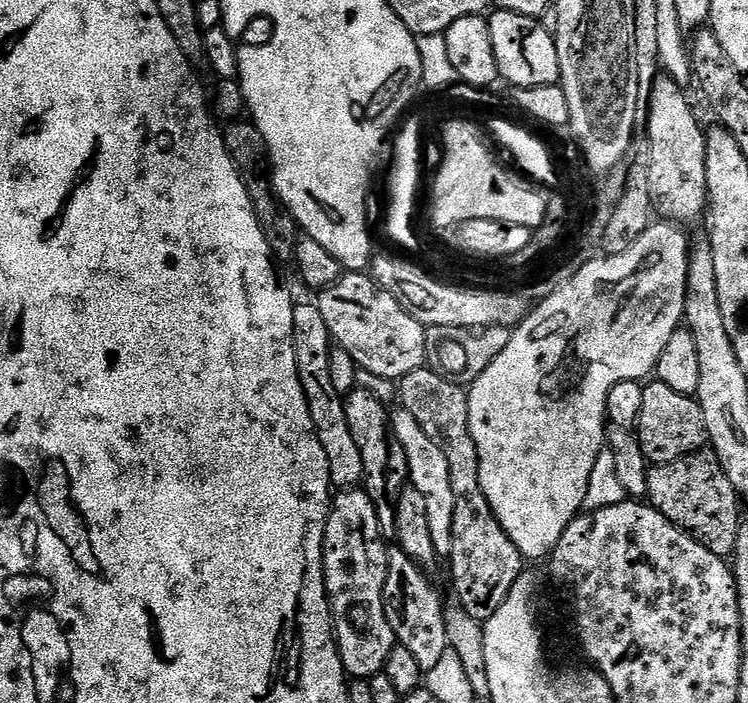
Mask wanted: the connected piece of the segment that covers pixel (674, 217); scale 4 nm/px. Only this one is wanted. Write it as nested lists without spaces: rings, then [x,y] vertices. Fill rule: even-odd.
[[[665,74],[657,75],[656,81],[652,84],[652,92],[646,97],[646,108],[648,104],[648,160],[644,164],[646,170],[646,182],[650,186],[650,202],[652,211],[657,217],[663,218],[668,222],[685,222],[684,220],[696,220],[705,215],[708,207],[708,187],[706,186],[706,130],[703,125],[693,117],[689,103],[686,102],[686,91],[674,78]]]

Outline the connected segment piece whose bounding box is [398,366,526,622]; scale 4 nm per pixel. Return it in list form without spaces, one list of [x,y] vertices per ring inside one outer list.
[[[423,367],[403,376],[398,381],[400,388],[399,407],[404,408],[414,419],[418,426],[426,430],[427,436],[438,445],[438,450],[446,454],[446,463],[450,465],[450,486],[454,486],[454,550],[450,557],[452,563],[452,588],[456,591],[456,600],[459,611],[470,614],[470,617],[478,621],[486,621],[506,602],[514,582],[518,582],[521,572],[525,571],[526,561],[524,556],[510,542],[506,530],[498,522],[490,502],[486,502],[486,494],[480,485],[480,471],[478,470],[478,450],[474,438],[470,434],[468,425],[468,394],[461,385],[454,382],[446,382],[434,371],[433,368]]]

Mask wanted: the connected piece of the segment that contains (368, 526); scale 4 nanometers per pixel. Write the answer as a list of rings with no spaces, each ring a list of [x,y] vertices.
[[[357,486],[347,490],[340,490],[333,495],[328,510],[328,521],[326,522],[326,534],[324,535],[324,585],[328,591],[328,604],[332,608],[332,627],[336,633],[336,649],[344,663],[344,671],[352,678],[371,678],[381,675],[386,666],[386,658],[390,658],[390,650],[397,647],[396,635],[386,618],[384,609],[384,583],[388,577],[388,548],[385,537],[380,535],[380,523],[374,502],[368,496],[363,487]]]

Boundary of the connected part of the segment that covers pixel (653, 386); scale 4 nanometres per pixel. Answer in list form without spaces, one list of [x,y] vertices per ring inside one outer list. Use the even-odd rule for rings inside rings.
[[[657,379],[645,383],[643,390],[642,410],[635,424],[634,431],[636,441],[642,446],[642,454],[648,459],[649,465],[655,466],[666,462],[674,462],[678,458],[688,456],[692,452],[701,451],[705,447],[708,431],[706,430],[706,422],[702,418],[702,406],[695,396],[678,394],[678,390],[666,386],[666,382]]]

